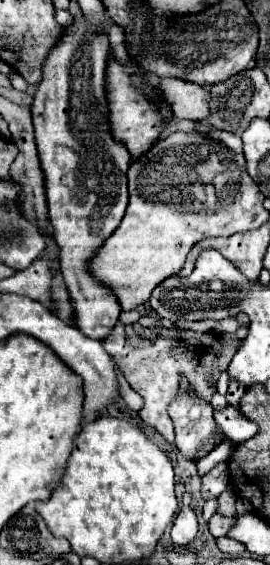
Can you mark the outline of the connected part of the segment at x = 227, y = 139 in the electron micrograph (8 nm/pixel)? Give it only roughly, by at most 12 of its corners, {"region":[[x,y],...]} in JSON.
{"region":[[212,131],[208,137],[218,139],[234,153],[242,153],[238,135]]}

